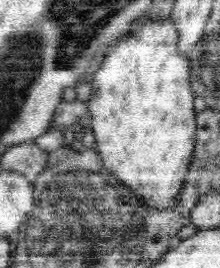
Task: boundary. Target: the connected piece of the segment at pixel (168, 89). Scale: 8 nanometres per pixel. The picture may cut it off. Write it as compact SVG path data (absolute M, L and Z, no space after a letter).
M172 19L148 20L124 41L110 47L102 65L91 77L91 95L87 103L95 136L94 148L100 154L104 168L138 196L149 210L173 206L184 187L196 143L197 115L188 79L188 57L178 51L178 30Z

